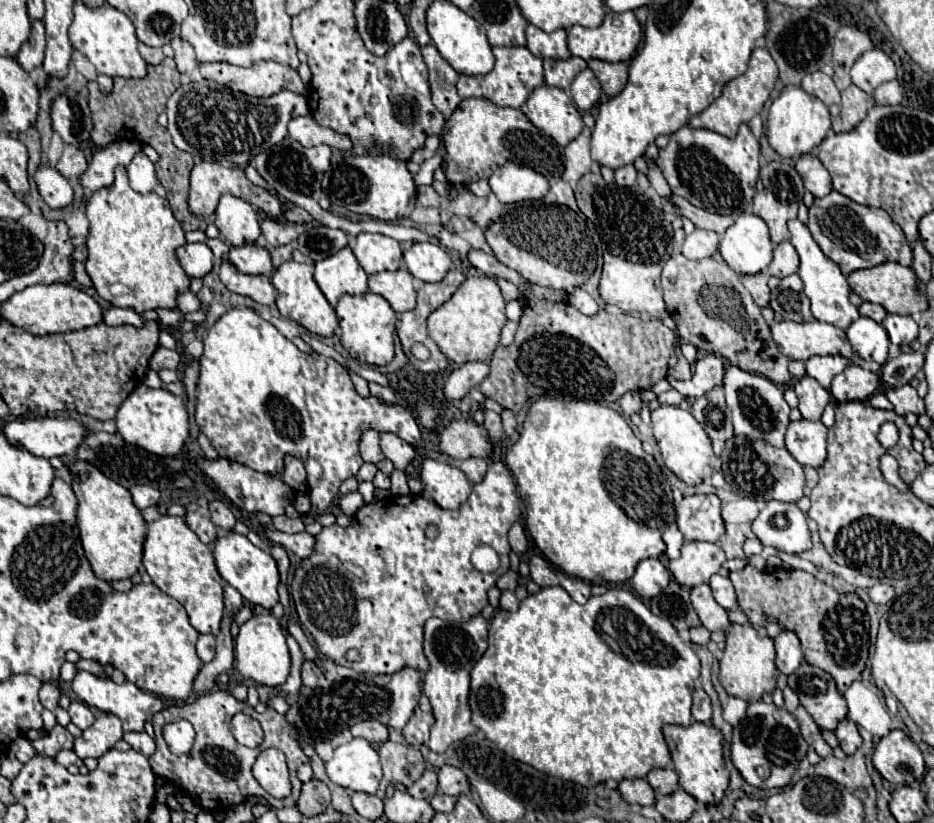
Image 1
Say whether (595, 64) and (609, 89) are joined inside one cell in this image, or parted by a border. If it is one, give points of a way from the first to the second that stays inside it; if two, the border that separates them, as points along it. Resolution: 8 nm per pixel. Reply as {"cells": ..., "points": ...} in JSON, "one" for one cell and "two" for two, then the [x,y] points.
{"cells":"one","points":[[614,79]]}

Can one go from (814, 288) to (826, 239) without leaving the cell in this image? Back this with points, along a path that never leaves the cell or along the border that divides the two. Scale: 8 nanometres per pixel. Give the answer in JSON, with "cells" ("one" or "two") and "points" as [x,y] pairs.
{"cells":"two","points":[[808,226],[813,239],[821,248],[821,251],[829,259],[837,263],[846,276]]}

